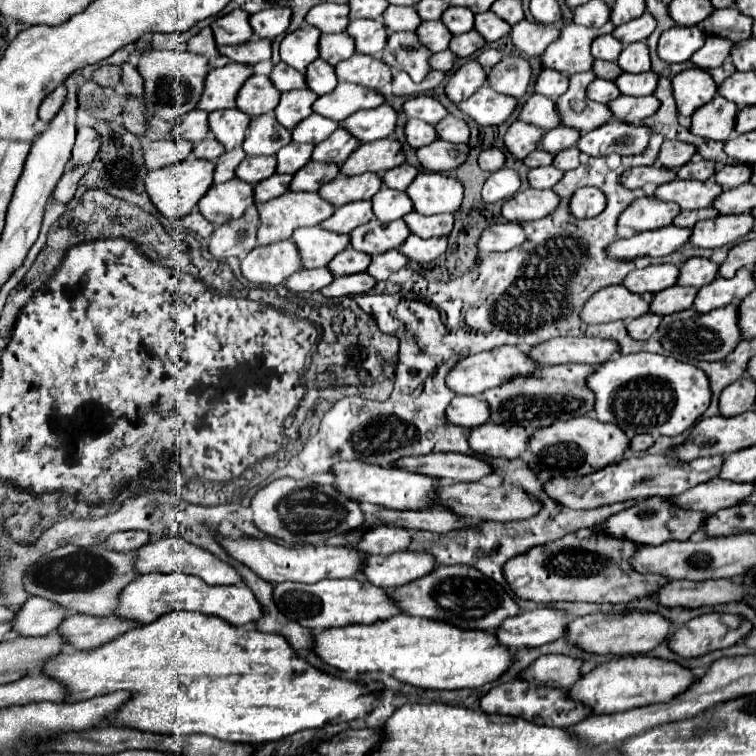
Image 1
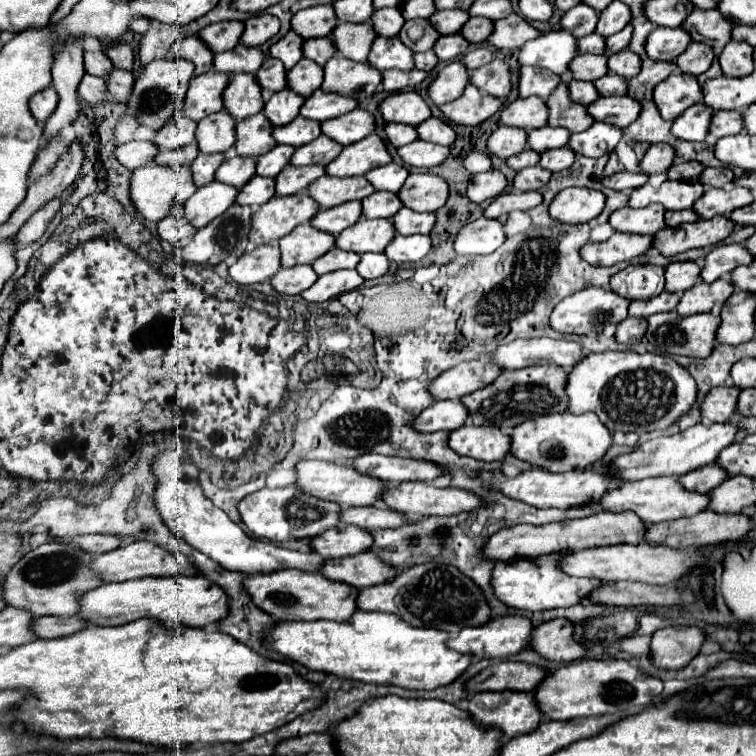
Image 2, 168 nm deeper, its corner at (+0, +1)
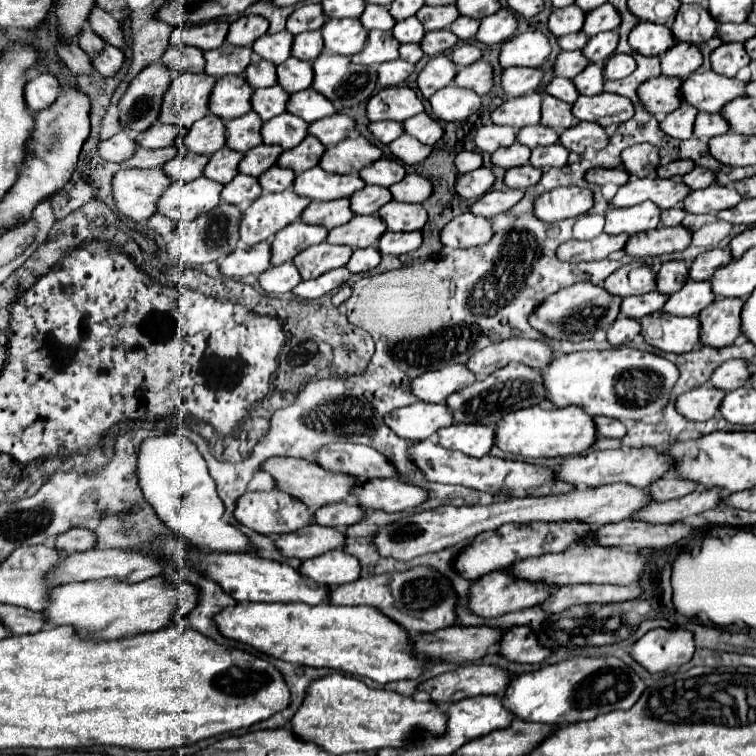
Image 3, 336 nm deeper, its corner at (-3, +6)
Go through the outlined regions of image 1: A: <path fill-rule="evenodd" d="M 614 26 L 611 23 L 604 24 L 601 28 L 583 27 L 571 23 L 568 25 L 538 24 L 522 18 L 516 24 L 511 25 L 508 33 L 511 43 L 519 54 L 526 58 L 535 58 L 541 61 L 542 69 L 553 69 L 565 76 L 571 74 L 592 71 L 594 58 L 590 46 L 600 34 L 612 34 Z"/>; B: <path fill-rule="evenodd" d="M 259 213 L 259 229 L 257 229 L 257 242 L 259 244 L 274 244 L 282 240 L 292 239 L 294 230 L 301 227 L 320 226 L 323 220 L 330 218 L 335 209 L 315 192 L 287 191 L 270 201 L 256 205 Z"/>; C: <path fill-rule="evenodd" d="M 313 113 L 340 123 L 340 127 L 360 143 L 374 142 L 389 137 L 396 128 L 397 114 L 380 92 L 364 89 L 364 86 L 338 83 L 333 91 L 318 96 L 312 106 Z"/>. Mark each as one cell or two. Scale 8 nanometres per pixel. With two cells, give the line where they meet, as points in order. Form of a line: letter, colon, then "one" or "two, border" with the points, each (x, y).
A: two, border (560, 26), (558, 35), (538, 56)
B: one
C: two, border (385, 102), (367, 109), (358, 109), (340, 123)

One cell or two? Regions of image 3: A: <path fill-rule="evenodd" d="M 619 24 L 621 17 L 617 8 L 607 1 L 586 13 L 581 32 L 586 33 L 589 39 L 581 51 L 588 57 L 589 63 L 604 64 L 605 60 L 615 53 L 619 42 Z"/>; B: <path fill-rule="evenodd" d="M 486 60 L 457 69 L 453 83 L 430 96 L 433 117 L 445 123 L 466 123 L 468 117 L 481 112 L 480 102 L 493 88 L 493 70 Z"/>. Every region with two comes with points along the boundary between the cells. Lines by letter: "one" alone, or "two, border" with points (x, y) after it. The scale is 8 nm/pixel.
A: two, border (616, 30), (601, 31), (595, 33), (589, 39)
B: two, border (452, 84), (471, 90), (482, 99)

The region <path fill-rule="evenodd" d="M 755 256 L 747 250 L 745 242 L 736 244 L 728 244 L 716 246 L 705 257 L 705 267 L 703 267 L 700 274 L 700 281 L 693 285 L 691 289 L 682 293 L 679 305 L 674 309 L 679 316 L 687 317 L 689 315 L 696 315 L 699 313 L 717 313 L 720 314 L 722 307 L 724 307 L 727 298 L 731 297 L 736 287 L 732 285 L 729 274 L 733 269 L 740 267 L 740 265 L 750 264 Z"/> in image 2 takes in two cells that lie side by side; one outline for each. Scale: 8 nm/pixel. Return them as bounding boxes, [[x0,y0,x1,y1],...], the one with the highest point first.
[[700,242,755,283],[674,276,736,317]]

